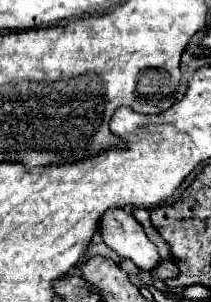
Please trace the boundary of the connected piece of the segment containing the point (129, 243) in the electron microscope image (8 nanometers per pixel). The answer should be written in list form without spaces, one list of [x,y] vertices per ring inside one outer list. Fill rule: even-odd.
[[[111,210],[103,216],[101,236],[109,248],[117,252],[119,258],[133,260],[141,270],[153,270],[161,256],[157,246],[145,236],[141,224],[125,210]]]

